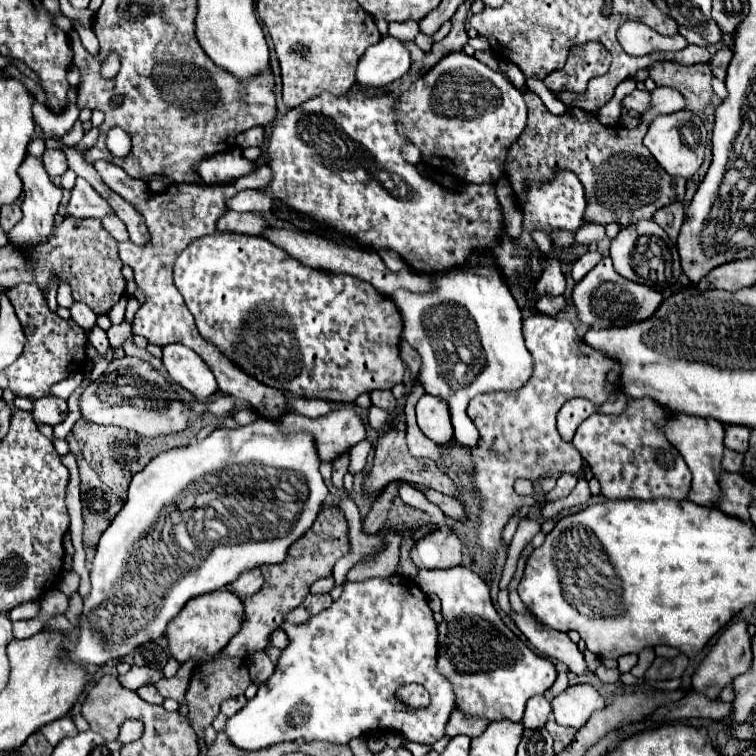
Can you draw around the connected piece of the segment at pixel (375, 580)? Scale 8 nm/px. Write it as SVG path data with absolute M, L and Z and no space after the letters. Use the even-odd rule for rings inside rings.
M390 575L390 577L372 577L372 579L364 579L364 581L354 581L354 583L346 583L342 597L338 601L332 603L332 607L324 613L318 613L316 617L310 617L306 623L302 625L292 625L292 623L282 623L282 629L286 631L286 635L290 637L290 645L282 651L276 671L274 675L268 679L268 685L260 687L256 697L252 701L246 703L244 709L240 709L236 715L232 715L226 721L226 729L224 733L228 735L230 743L238 749L244 751L260 751L260 749L268 749L272 745L278 745L282 741L328 741L328 743L350 743L350 739L360 737L360 735L370 735L370 733L378 733L378 731L398 731L402 735L406 735L410 741L422 743L422 745L434 745L438 739L444 737L444 725L454 709L454 693L452 693L452 685L448 685L448 679L442 677L436 671L436 621L432 619L432 609L428 607L426 595L422 589L418 589L418 585L402 575ZM408 683L420 683L428 689L432 701L428 709L414 709L410 705L406 705L404 701L398 699L398 687L408 685Z

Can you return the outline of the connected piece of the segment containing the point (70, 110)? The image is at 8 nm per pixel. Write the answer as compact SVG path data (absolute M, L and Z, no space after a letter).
M36 103L34 105L34 121L38 123L38 127L42 129L44 137L46 139L52 139L52 137L64 137L72 125L78 121L78 113L80 109L76 109L76 105L70 105L66 107L62 113L52 113L46 105L42 103Z

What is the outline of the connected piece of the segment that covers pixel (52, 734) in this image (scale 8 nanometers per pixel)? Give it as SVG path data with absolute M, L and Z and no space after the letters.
M62 717L62 719L56 719L56 721L48 723L48 725L44 725L44 727L40 729L40 733L50 741L50 745L58 745L60 739L76 735L78 729L76 729L76 725L72 723L72 719Z

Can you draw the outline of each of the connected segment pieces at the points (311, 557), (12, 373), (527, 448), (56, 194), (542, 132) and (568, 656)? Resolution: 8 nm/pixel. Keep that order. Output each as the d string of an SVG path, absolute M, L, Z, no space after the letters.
M338 507L322 509L312 523L312 527L288 549L288 557L280 565L264 565L264 587L256 597L244 599L244 623L242 629L232 637L232 641L222 651L224 655L234 657L248 657L256 651L262 651L268 645L268 637L274 629L280 627L284 617L302 605L304 597L310 591L310 585L320 577L330 577L334 563L350 553L350 539L348 539L348 521Z
M24 283L24 287L6 289L6 295L14 305L26 335L26 345L22 355L18 357L16 363L4 369L8 377L8 387L14 391L16 397L28 397L28 399L46 397L50 395L50 389L54 383L68 379L70 375L82 369L82 361L88 361L86 333L80 325L76 325L76 321L62 319L48 309L46 297L36 283Z
M532 315L524 319L524 339L526 347L534 359L534 373L528 379L524 387L518 391L492 391L492 393L480 393L476 395L468 405L468 417L472 417L474 425L480 431L480 439L474 447L468 447L468 453L472 457L472 485L480 497L480 511L478 511L478 535L476 543L480 551L486 551L490 555L496 555L502 547L502 529L506 521L516 513L516 509L522 505L518 501L518 495L514 491L516 479L528 479L528 481L540 481L550 475L562 475L562 473L578 473L582 469L582 455L574 449L572 443L566 443L560 439L560 433L556 431L556 413L560 407L572 399L572 397L586 397L596 405L602 405L608 401L610 395L618 393L620 387L606 387L608 375L612 367L616 365L616 359L604 355L602 351L588 347L578 335L570 321L566 319L554 319L548 315Z
M26 155L24 163L20 165L20 179L24 183L24 201L22 201L24 217L6 235L8 235L8 243L14 245L16 249L32 249L46 243L54 235L54 229L56 229L54 219L58 215L62 189L50 181L50 177L44 171L42 159L32 155Z
M526 93L524 101L528 105L528 123L506 159L506 175L518 197L528 179L546 181L558 169L570 169L584 183L590 201L586 217L602 225L612 221L630 225L638 219L650 219L656 209L684 199L686 179L668 175L642 145L648 125L640 123L632 129L622 125L604 127L594 113L576 107L564 115L552 115L536 93Z
M512 611L510 615L516 623L516 627L526 635L526 639L548 659L556 659L560 663L564 663L572 673L576 675L584 675L588 673L588 665L584 661L584 655L580 653L578 645L572 643L568 639L566 633L560 631L552 631L548 627L538 625L536 617L528 615L516 615Z

